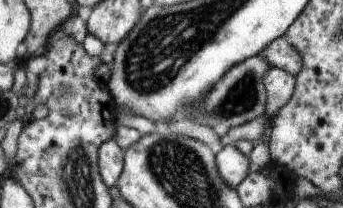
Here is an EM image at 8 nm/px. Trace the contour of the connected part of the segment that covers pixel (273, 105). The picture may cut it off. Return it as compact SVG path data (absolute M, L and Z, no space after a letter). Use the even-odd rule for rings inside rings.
M272 67L264 75L261 86L267 90L266 113L272 115L285 107L293 97L296 77L284 69Z

